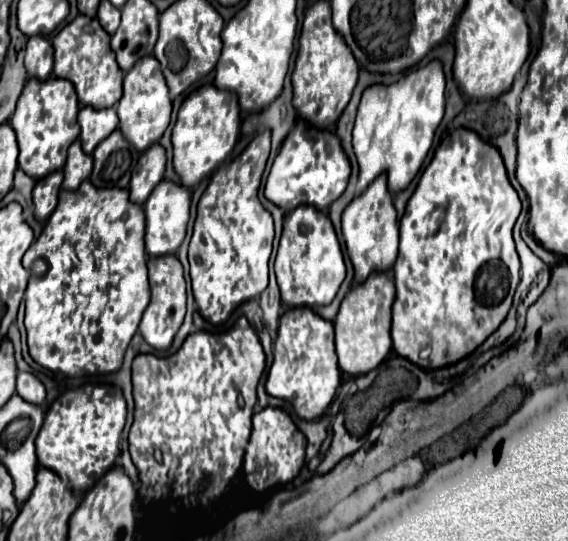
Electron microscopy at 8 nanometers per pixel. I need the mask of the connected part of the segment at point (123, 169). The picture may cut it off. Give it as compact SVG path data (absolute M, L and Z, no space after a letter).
M116 129L92 153L94 157L94 171L90 175L92 185L126 189L130 183L132 165L138 159L138 155L140 153Z

